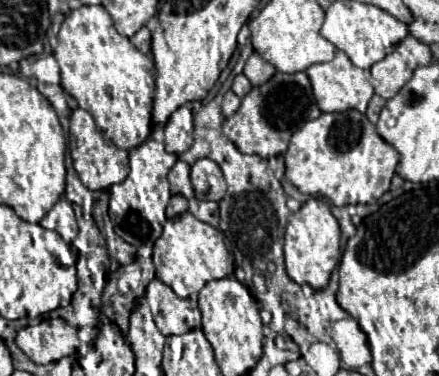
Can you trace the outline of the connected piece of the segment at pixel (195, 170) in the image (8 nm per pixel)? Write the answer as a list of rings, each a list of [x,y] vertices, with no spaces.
[[[198,159],[190,167],[190,181],[198,199],[220,201],[224,197],[226,181],[220,167],[216,167],[212,159]]]

